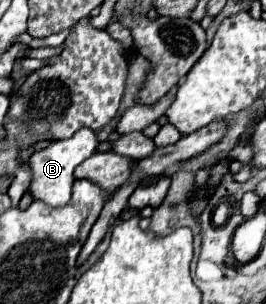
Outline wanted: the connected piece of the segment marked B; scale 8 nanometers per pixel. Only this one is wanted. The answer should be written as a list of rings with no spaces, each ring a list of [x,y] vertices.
[[[80,129],[70,139],[60,139],[60,143],[50,143],[48,147],[36,151],[30,159],[32,163],[32,197],[40,199],[52,207],[64,207],[72,197],[72,183],[76,181],[74,169],[86,161],[98,149],[98,135],[92,129]]]

